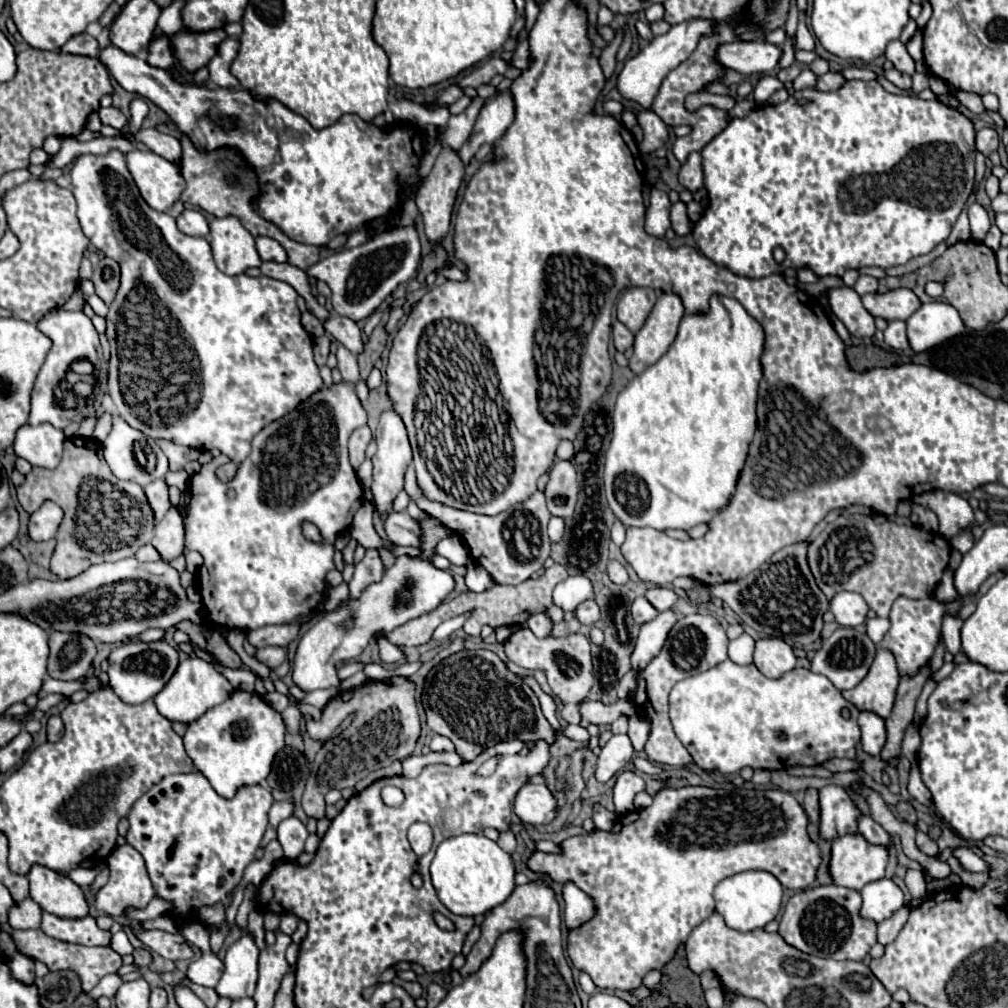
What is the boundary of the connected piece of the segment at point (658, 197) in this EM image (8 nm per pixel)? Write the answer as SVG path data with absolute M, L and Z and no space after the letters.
M653 189L651 203L649 203L647 217L645 217L645 231L649 235L655 235L655 237L665 235L665 231L669 227L669 209L671 209L671 201L669 201L667 193L661 189Z

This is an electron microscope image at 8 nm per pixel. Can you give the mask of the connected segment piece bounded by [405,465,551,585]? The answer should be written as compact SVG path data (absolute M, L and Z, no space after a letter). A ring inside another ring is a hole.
M409 465L407 471L405 471L405 491L411 495L411 499L423 511L437 517L447 529L455 531L459 537L465 539L465 543L469 545L475 561L491 575L491 579L495 583L517 585L517 583L529 579L533 575L533 571L541 569L545 559L549 559L551 543L549 543L549 537L547 537L547 523L549 523L551 515L547 511L545 495L541 491L533 493L527 501L513 505L513 507L505 509L503 513L499 513L495 517L459 511L459 509L453 509L453 507L447 507L447 505L441 505L441 503L427 501L417 487L413 465ZM531 547L533 547L533 551L531 551Z

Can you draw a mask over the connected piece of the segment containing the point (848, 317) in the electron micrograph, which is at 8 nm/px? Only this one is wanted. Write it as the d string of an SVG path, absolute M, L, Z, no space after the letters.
M837 287L829 289L827 293L831 311L845 323L849 333L857 337L871 337L875 333L875 319L863 307L861 297L851 287Z

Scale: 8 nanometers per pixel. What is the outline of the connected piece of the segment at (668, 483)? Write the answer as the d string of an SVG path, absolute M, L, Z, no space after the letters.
M711 295L709 311L685 315L681 319L679 333L677 333L673 345L669 347L669 351L655 365L647 367L641 375L635 375L627 383L627 387L617 397L615 415L613 415L613 439L607 449L607 461L605 461L607 501L619 521L623 521L625 525L631 525L631 527L653 527L659 531L663 531L663 529L689 529L693 525L707 523L711 517L715 517L729 503L729 499L735 491L735 485L737 485L737 477L743 469L743 463L745 463L745 457L749 451L749 443L751 443L755 427L757 427L755 405L757 405L757 395L759 395L757 393L759 379L763 377L763 365L761 365L763 347L765 347L765 335L763 335L763 327L759 327L759 321L751 319L751 315L747 315L747 311L743 309L743 305L737 299L725 297L725 295Z

